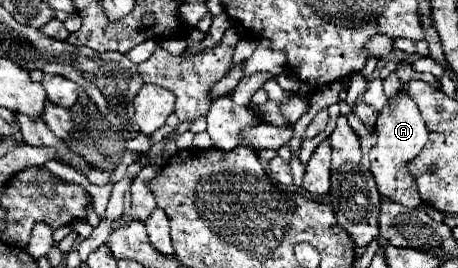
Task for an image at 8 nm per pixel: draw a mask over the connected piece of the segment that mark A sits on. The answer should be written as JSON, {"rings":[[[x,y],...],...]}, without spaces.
{"rings":[[[403,84],[399,88],[399,92],[395,96],[389,98],[387,106],[381,110],[379,120],[375,124],[375,132],[377,132],[377,144],[371,148],[371,172],[375,174],[377,186],[381,186],[381,196],[391,198],[407,208],[417,208],[421,204],[419,194],[417,194],[417,186],[413,182],[413,178],[407,172],[407,162],[413,160],[421,148],[427,142],[427,126],[425,120],[421,118],[421,112],[417,110],[417,104],[413,102],[413,98],[403,90]]]}

